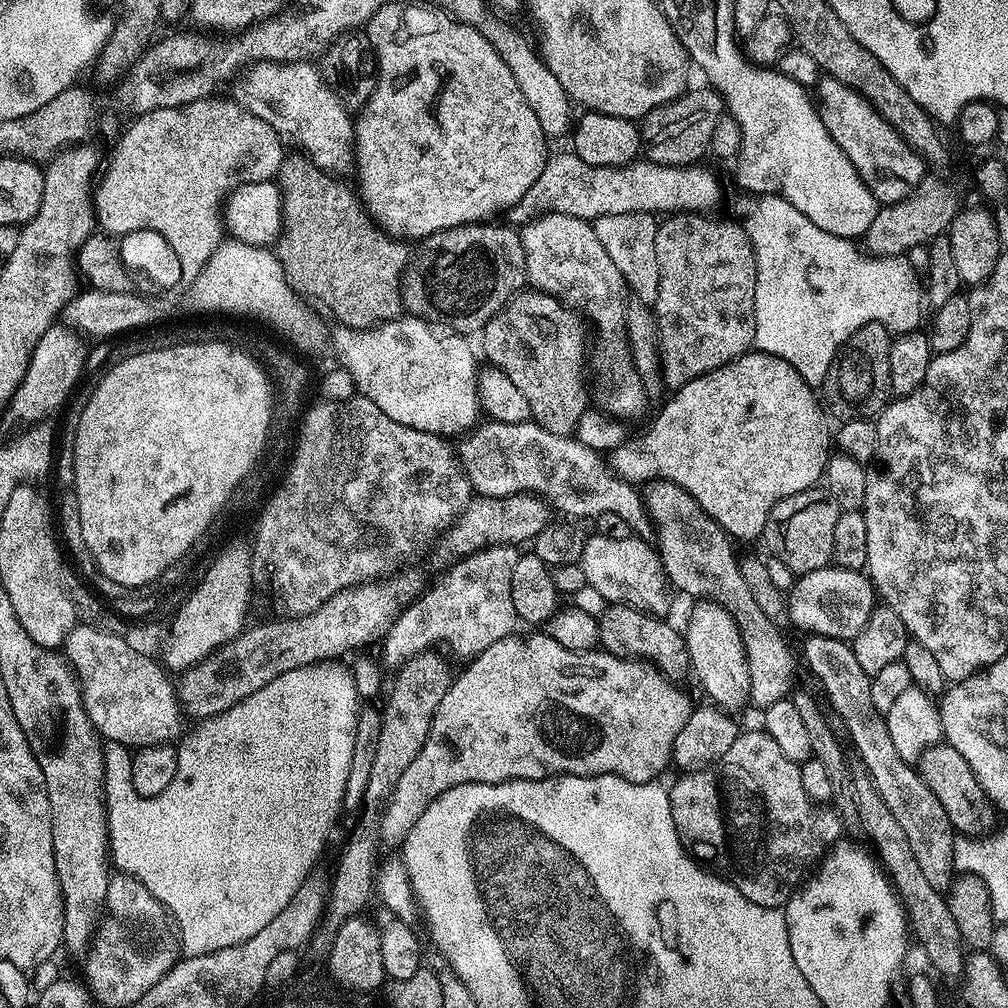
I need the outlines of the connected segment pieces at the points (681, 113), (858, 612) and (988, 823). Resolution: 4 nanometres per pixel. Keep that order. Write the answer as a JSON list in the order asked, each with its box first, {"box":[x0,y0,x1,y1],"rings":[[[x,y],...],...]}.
[{"box":[638,86,724,168],"rings":[[[709,86],[685,91],[669,104],[650,110],[638,124],[643,155],[653,164],[675,168],[686,168],[703,161],[700,159],[709,155],[710,134],[714,134],[714,125],[724,111],[724,101]]]},{"box":[786,566,878,642],"rings":[[[835,566],[803,573],[792,585],[786,599],[792,628],[801,628],[804,634],[829,636],[847,642],[855,640],[878,604],[876,590],[863,571]]]},{"box":[918,742,995,836],"rings":[[[941,742],[925,749],[918,759],[918,771],[926,786],[934,792],[935,797],[942,803],[955,831],[963,835],[978,836],[989,831],[994,825],[995,807],[982,790],[974,770],[947,742]]]}]

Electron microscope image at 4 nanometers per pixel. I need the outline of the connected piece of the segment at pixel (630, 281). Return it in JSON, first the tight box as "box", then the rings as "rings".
{"box":[594,212,658,306],"rings":[[[635,212],[634,214],[606,214],[594,221],[598,234],[598,242],[606,254],[618,266],[618,274],[622,274],[627,291],[635,299],[649,306],[655,305],[658,298],[658,253],[654,250],[654,238],[658,220],[653,213]]]}

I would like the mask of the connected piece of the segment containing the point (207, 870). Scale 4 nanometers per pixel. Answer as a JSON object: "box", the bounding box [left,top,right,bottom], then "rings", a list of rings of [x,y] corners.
{"box":[104,662,358,956],"rings":[[[325,662],[323,664],[311,664],[305,668],[298,670],[290,670],[286,674],[282,674],[278,678],[274,678],[274,682],[270,682],[266,686],[262,686],[262,690],[258,690],[254,694],[250,694],[250,698],[242,698],[242,702],[238,702],[234,706],[230,706],[230,710],[226,710],[217,716],[211,716],[209,720],[201,720],[195,725],[196,729],[185,735],[178,744],[178,770],[174,774],[174,782],[170,782],[170,786],[166,786],[166,790],[162,790],[162,794],[157,796],[141,796],[138,802],[121,802],[120,800],[120,772],[104,773],[104,794],[106,797],[106,807],[108,810],[108,842],[110,845],[110,860],[113,865],[117,864],[117,869],[123,870],[129,876],[135,876],[142,882],[142,886],[146,886],[146,890],[150,890],[150,894],[154,894],[154,898],[158,898],[158,902],[168,909],[171,919],[174,921],[175,927],[178,929],[178,935],[183,951],[189,956],[205,956],[214,950],[226,950],[235,944],[246,942],[246,938],[254,938],[254,934],[258,934],[258,930],[262,930],[262,926],[266,926],[270,922],[274,922],[274,918],[278,918],[280,911],[290,903],[294,898],[296,891],[302,887],[304,881],[313,875],[312,867],[316,864],[316,859],[324,852],[324,843],[328,840],[328,835],[332,832],[332,819],[339,814],[344,805],[344,791],[346,790],[346,782],[348,781],[348,771],[350,770],[350,762],[354,754],[354,742],[356,741],[356,718],[358,715],[358,695],[355,688],[355,678],[353,669],[346,666],[343,668],[340,662]]]}

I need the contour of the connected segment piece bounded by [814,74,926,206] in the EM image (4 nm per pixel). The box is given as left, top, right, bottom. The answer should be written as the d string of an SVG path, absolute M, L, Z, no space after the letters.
M824 74L814 85L814 96L830 137L845 151L880 206L902 202L920 185L926 175L924 157L910 147L863 94Z

